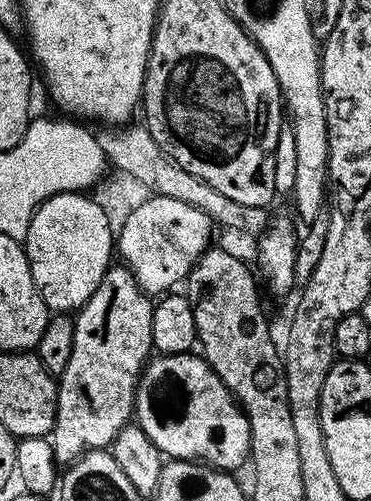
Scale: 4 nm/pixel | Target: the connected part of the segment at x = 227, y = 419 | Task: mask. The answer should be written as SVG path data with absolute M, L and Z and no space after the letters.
M198 353L159 354L139 376L133 418L161 454L171 460L206 464L235 472L248 461L249 420L235 397Z

